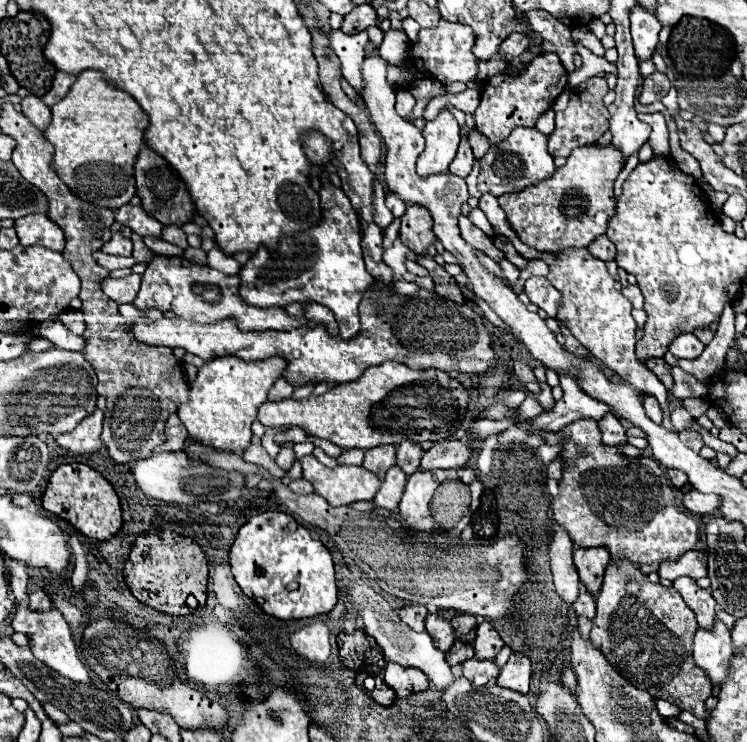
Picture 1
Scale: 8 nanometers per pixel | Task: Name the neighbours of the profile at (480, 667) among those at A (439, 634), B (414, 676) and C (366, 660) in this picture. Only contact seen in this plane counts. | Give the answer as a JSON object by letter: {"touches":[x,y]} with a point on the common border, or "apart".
{"A":"apart","B":"apart","C":"apart"}

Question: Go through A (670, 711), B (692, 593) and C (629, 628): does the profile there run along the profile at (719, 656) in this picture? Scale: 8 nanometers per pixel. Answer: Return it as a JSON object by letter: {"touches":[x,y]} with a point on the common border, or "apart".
{"A":"apart","B":{"touches":[711,625]},"C":{"touches":[696,662]}}

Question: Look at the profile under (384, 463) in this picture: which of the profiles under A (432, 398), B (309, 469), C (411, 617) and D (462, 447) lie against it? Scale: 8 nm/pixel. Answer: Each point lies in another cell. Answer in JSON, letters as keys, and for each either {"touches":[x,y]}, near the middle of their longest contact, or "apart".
{"A":{"touches":[380,445]},"B":{"touches":[372,472]},"C":"apart","D":"apart"}

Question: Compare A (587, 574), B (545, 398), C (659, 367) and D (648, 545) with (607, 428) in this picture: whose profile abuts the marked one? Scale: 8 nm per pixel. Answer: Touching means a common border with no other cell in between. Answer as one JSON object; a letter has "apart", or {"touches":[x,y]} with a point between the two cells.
{"A":"apart","B":"apart","C":"apart","D":{"touches":[600,438]}}

